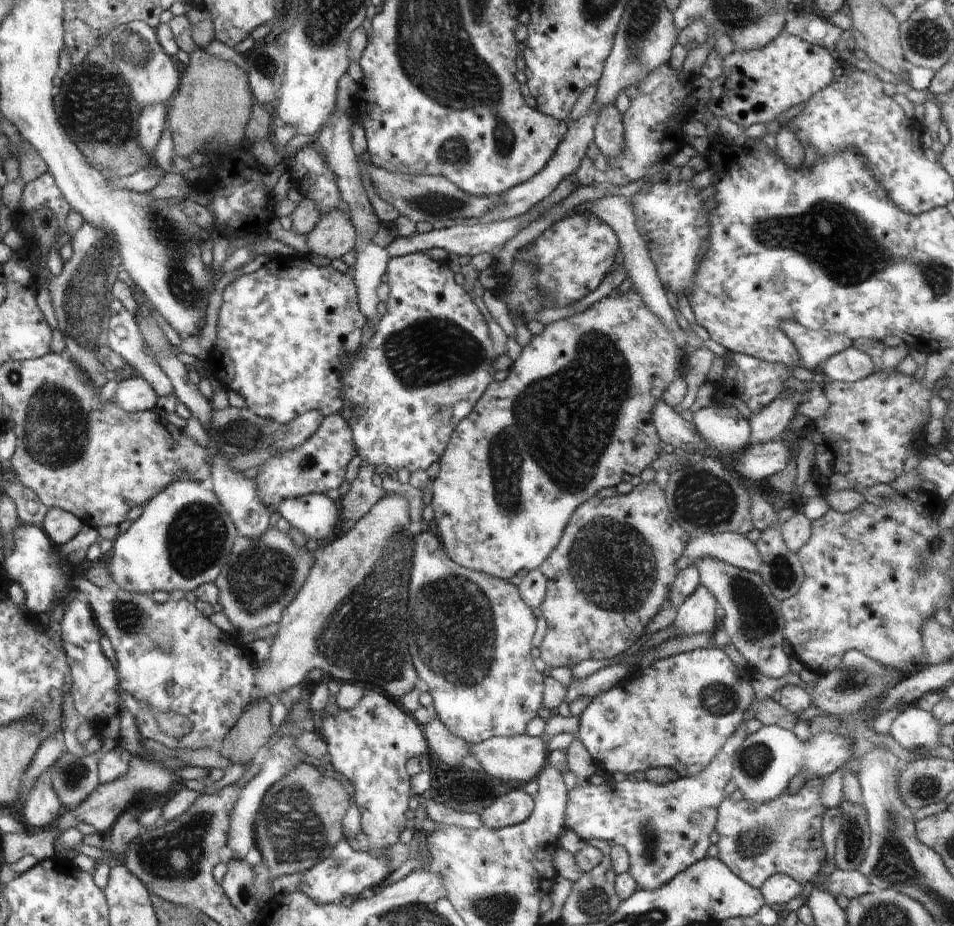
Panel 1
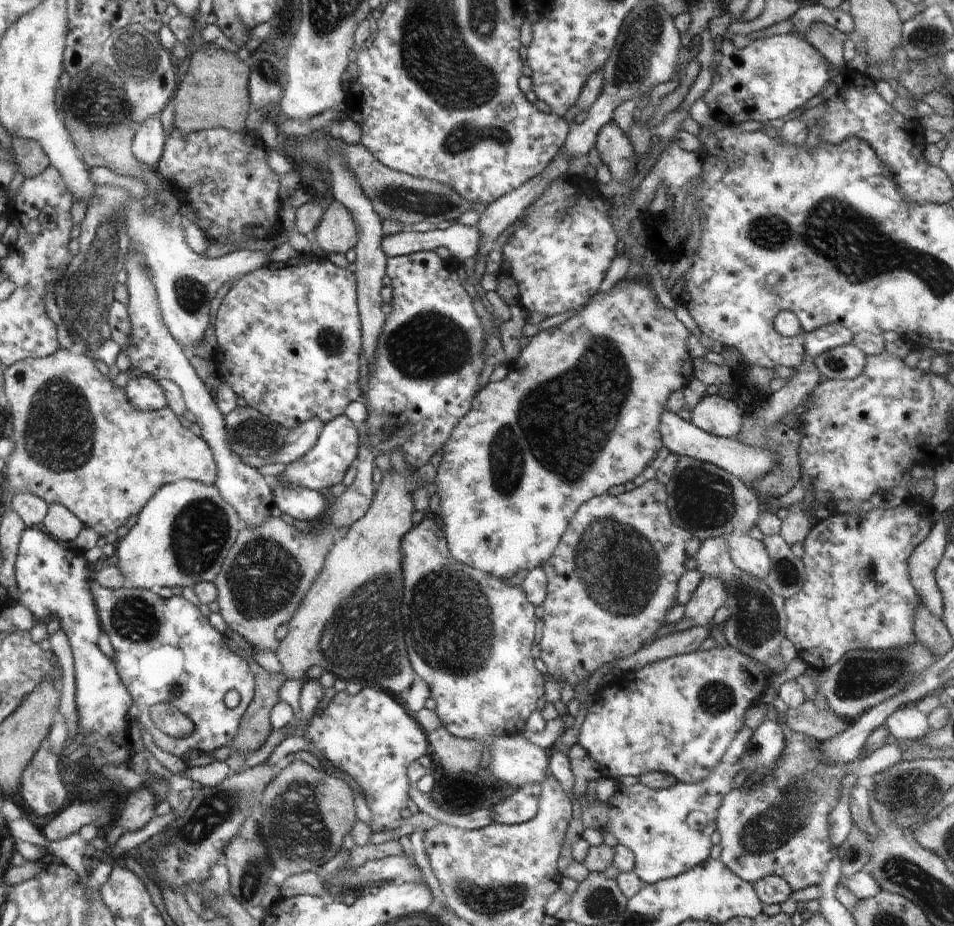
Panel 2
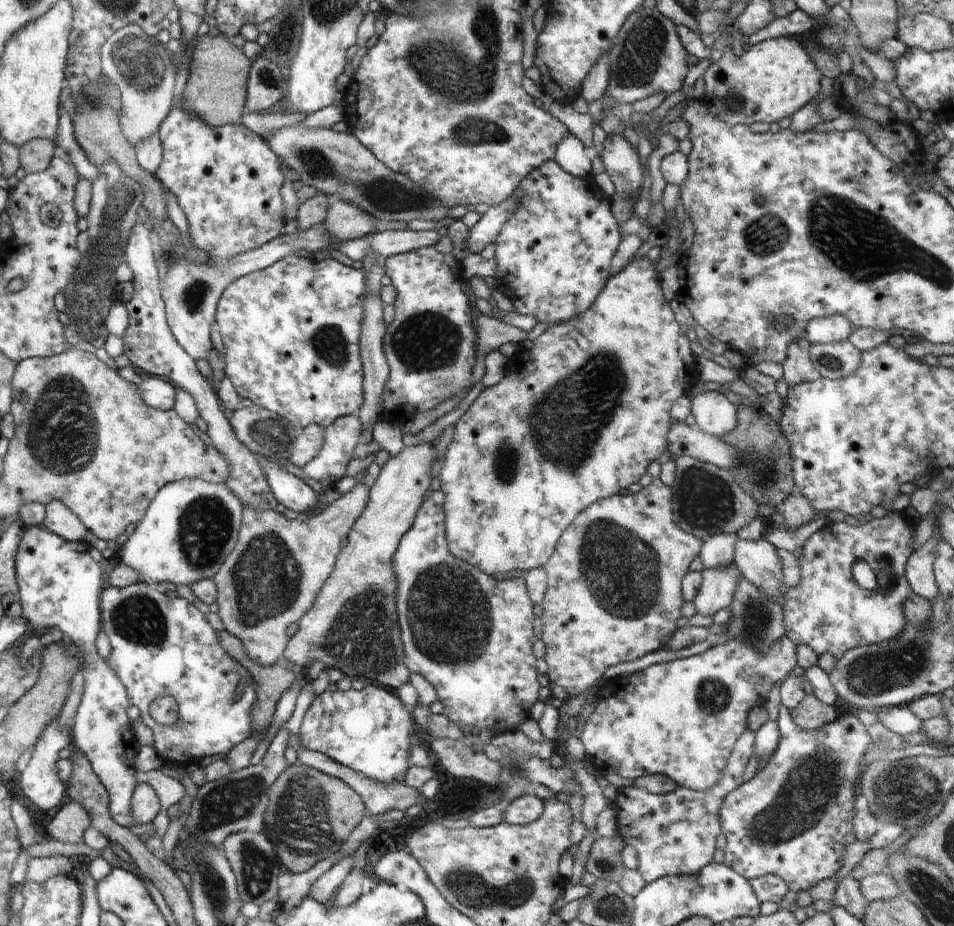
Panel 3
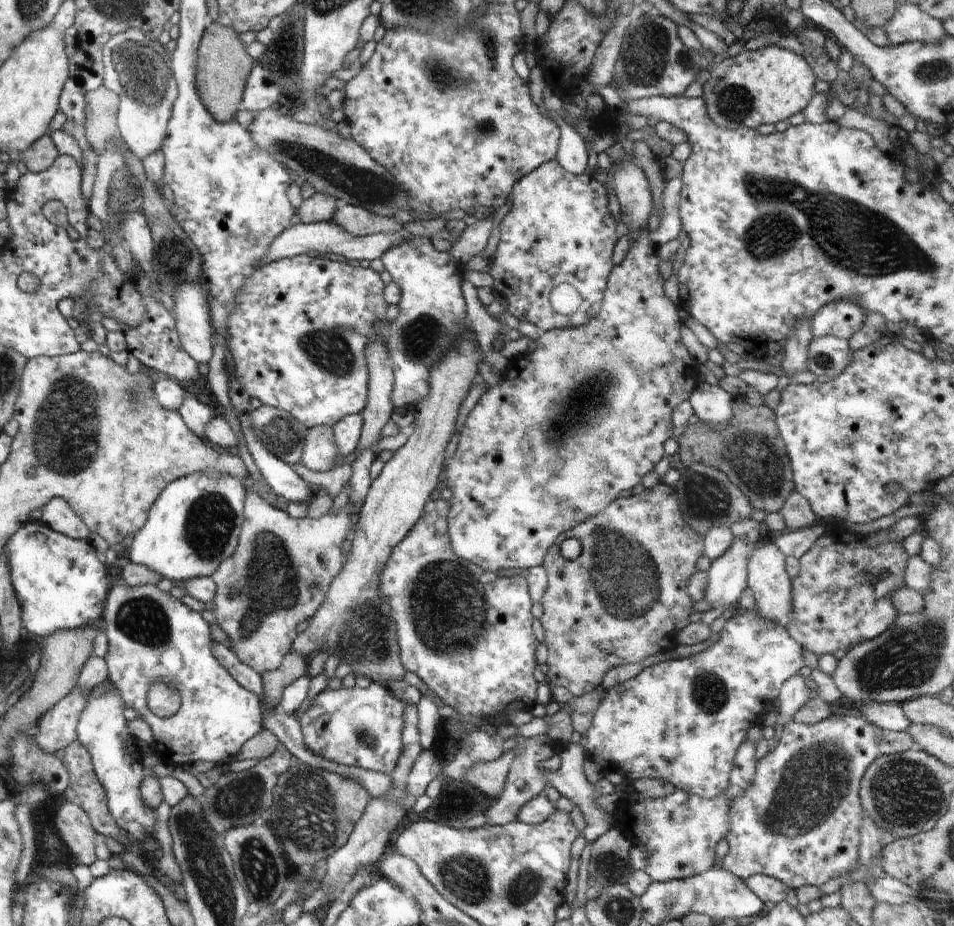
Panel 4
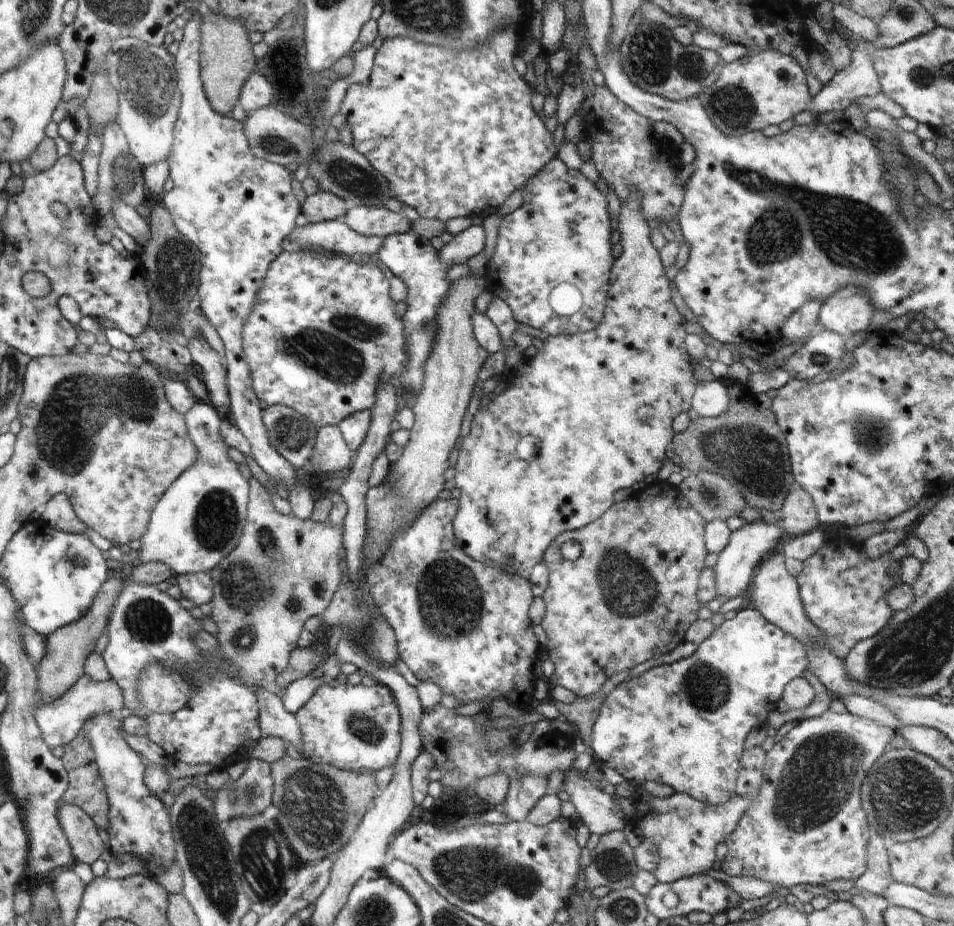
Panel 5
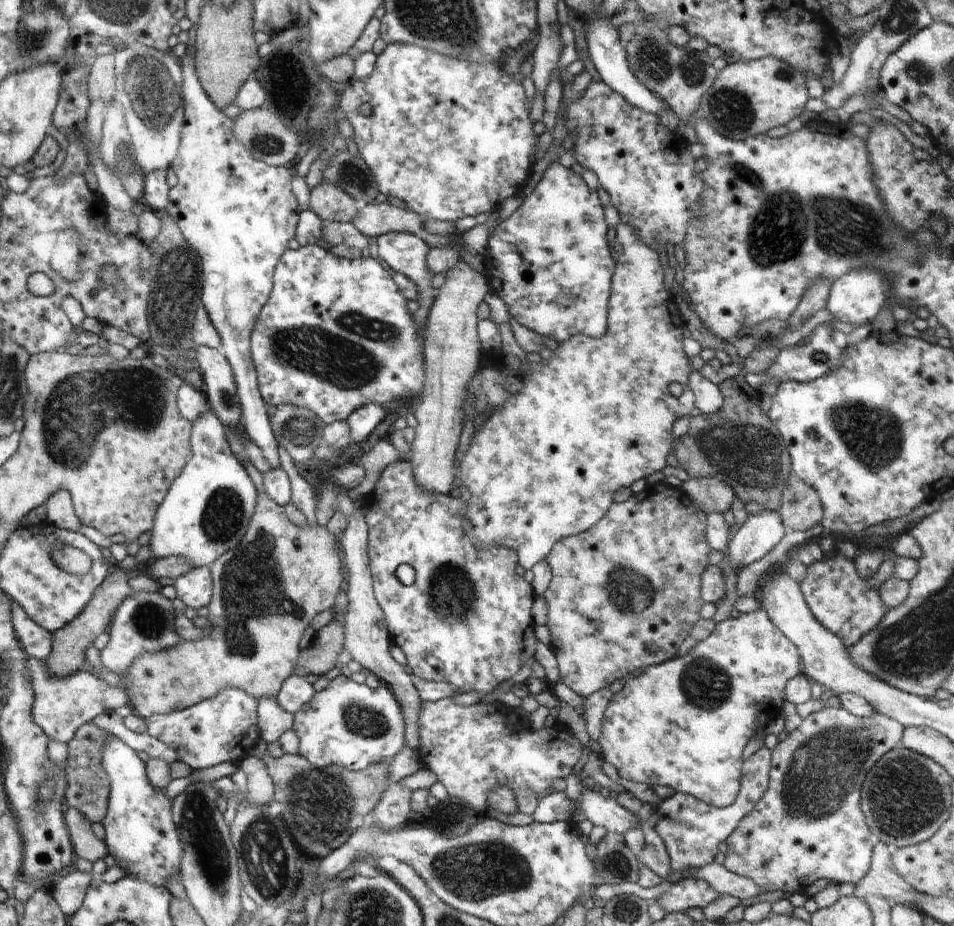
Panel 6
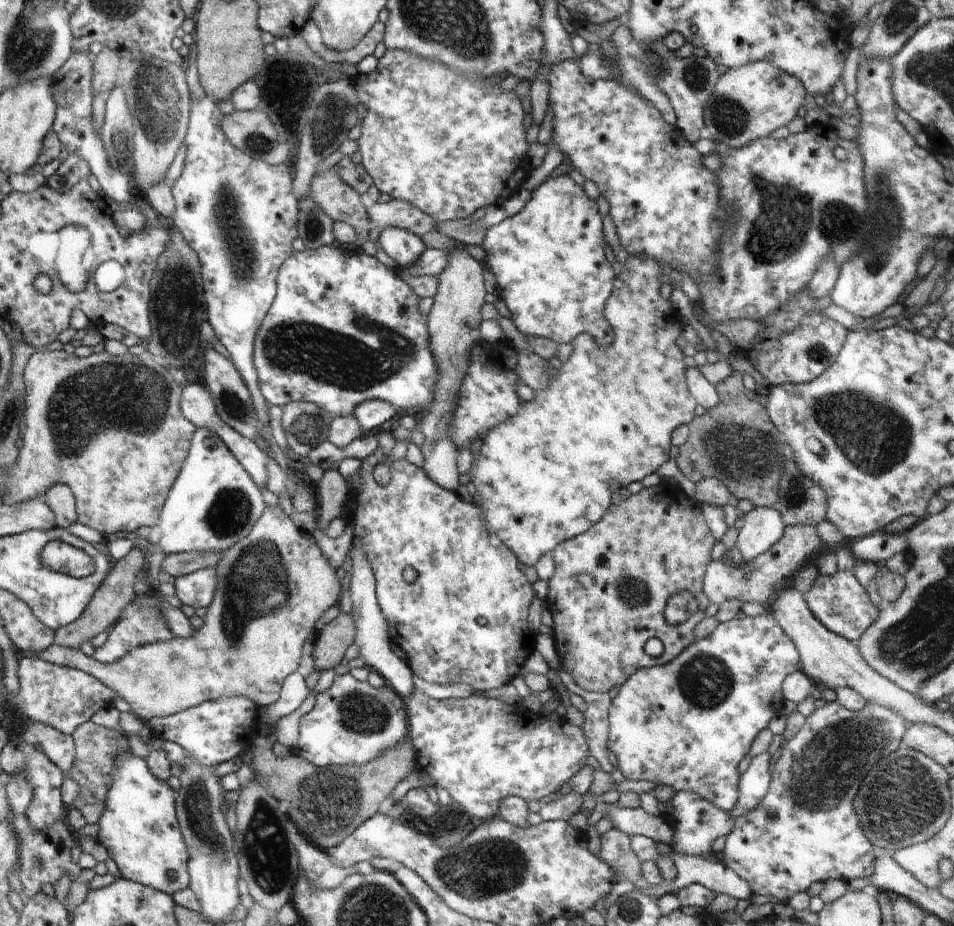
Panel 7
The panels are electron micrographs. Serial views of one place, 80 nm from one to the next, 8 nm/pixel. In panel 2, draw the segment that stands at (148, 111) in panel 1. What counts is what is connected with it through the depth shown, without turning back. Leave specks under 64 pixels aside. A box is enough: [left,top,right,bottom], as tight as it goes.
[132,116,165,170]

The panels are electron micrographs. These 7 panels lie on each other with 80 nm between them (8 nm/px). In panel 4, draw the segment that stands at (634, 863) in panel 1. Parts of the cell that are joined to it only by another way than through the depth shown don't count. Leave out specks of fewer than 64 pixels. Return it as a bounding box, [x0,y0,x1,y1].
[615,738,757,882]

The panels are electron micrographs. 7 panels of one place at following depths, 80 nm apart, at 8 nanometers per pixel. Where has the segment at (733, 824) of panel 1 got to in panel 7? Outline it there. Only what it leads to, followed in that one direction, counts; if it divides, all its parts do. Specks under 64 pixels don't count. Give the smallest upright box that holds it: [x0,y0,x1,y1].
[722,700,907,907]

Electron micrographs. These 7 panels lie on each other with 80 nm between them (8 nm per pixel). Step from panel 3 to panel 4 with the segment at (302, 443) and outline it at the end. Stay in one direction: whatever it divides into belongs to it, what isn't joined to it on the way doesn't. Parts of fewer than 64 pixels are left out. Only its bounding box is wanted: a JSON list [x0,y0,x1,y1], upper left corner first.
[301,426,356,471]

